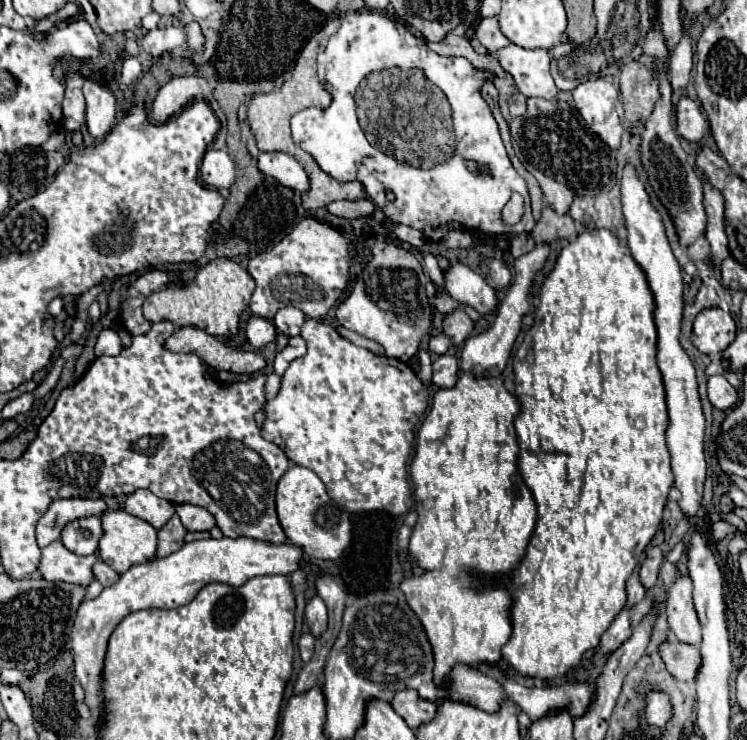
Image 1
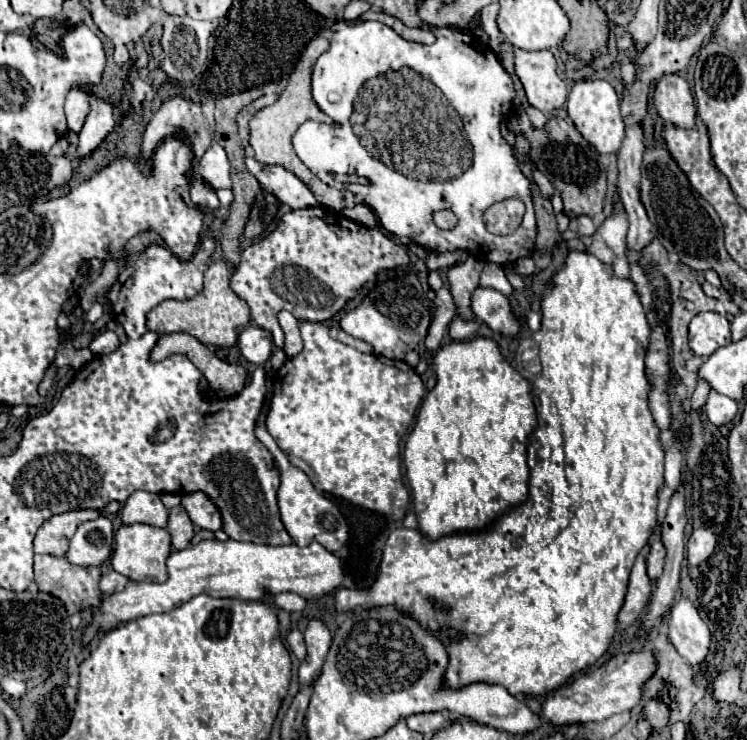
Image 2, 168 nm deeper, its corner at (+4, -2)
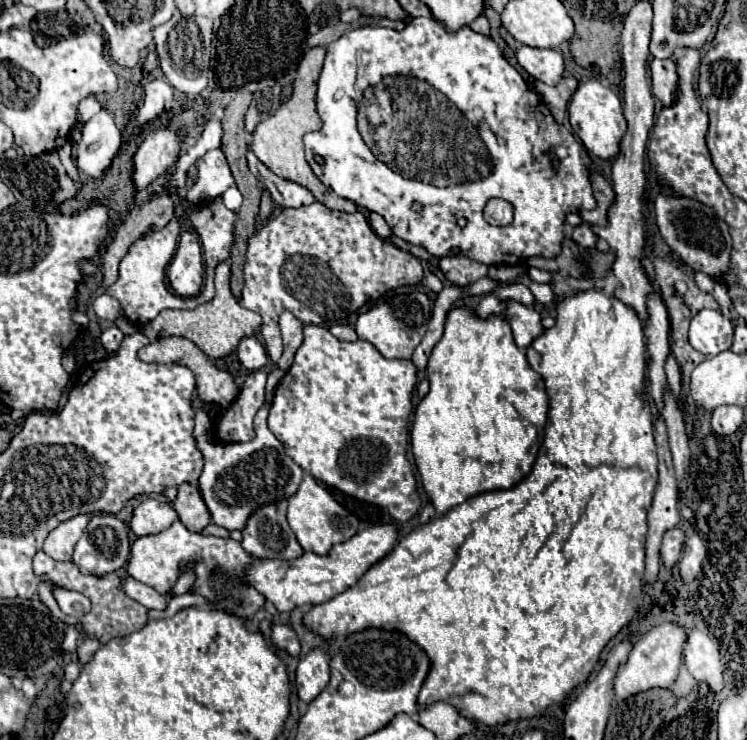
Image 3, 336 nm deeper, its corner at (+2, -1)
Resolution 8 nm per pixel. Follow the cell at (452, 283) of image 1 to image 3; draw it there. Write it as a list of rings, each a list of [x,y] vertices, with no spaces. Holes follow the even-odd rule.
[[[515,300],[507,302],[503,318],[509,322],[515,344],[519,348],[527,348],[533,342],[533,338],[537,338],[543,332],[541,316],[533,308],[527,308]]]

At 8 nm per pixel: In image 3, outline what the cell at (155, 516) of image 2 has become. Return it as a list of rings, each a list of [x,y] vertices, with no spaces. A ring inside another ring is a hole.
[[[147,498],[133,510],[129,526],[135,532],[135,536],[145,536],[169,528],[175,520],[177,512],[169,502],[161,498]]]

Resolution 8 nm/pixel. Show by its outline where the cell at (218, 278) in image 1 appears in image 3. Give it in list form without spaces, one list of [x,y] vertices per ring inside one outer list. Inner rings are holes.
[[[221,262],[215,268],[215,296],[213,300],[193,308],[193,310],[161,310],[159,316],[151,322],[153,330],[159,336],[185,336],[189,340],[193,340],[209,358],[223,358],[227,354],[231,354],[239,340],[249,336],[249,334],[257,334],[259,326],[261,326],[261,316],[257,312],[251,312],[243,306],[239,306],[237,298],[233,296],[231,288],[229,288],[229,264]]]

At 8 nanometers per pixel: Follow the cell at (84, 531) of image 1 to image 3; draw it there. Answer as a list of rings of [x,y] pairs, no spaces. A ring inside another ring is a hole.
[[[97,514],[91,516],[89,526],[85,528],[83,536],[79,538],[75,552],[73,552],[73,562],[83,574],[97,574],[103,576],[107,572],[115,572],[121,566],[125,566],[129,558],[129,538],[127,538],[127,526],[121,522],[115,514]]]

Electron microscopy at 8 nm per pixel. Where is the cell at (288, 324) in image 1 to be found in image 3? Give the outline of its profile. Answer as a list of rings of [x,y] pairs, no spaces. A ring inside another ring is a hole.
[[[285,310],[279,318],[279,326],[281,326],[281,334],[283,334],[283,346],[285,346],[283,356],[279,360],[279,368],[287,370],[293,362],[293,356],[295,356],[297,348],[303,342],[303,332],[301,332],[303,324],[289,310]]]

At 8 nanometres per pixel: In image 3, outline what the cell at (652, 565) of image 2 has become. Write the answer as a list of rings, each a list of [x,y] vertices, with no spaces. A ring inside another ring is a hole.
[[[679,528],[665,532],[663,544],[661,544],[661,562],[665,564],[665,568],[673,568],[679,562],[683,540],[685,540],[685,534]]]

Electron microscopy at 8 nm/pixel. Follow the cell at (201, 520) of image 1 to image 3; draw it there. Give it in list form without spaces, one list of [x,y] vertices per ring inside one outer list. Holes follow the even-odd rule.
[[[261,406],[255,414],[255,438],[245,444],[215,444],[211,440],[209,418],[205,410],[197,410],[195,414],[195,438],[197,446],[203,452],[205,468],[199,478],[199,492],[207,510],[211,514],[211,522],[223,526],[227,530],[241,530],[245,526],[245,518],[261,504],[289,498],[295,494],[301,484],[303,470],[297,466],[283,450],[281,442],[267,428],[269,406]]]

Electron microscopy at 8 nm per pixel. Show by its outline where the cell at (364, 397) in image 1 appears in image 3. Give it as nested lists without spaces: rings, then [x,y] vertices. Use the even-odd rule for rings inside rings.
[[[303,326],[303,344],[299,346],[291,368],[275,388],[275,398],[269,410],[269,430],[291,456],[313,478],[333,486],[353,498],[381,506],[397,522],[413,518],[421,506],[417,482],[407,460],[409,416],[413,412],[413,390],[417,386],[417,368],[411,360],[389,360],[379,350],[365,342],[341,342],[327,328]]]

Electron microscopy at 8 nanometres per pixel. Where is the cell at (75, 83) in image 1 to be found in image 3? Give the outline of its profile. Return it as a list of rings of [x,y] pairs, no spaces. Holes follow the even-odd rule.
[[[87,96],[85,100],[79,102],[79,108],[77,108],[77,120],[79,120],[81,124],[85,124],[85,122],[87,122],[91,116],[95,116],[99,110],[101,110],[101,106],[99,106],[97,98],[95,98],[95,96]]]

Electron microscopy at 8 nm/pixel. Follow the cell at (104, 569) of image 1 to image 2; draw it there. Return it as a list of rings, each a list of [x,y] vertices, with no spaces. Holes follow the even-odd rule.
[[[109,571],[101,577],[101,591],[103,593],[117,593],[127,587],[129,579],[125,575],[119,575],[117,571]]]

